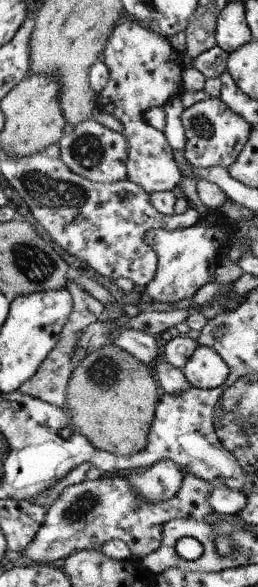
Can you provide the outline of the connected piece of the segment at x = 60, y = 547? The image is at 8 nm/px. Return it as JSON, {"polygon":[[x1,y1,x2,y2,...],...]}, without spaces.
{"polygon":[[115,473,112,477,86,479,78,485,68,485,62,495,47,508,43,527,40,527,24,555,34,563,50,566,78,551,98,549,101,543,119,539,128,544,132,554,143,559,159,549,163,541,164,523,170,519,192,518,205,522,208,515,219,515,208,503,208,495,212,495,212,491,212,483,192,473,183,478,178,494,156,503,140,501,128,485,127,474]]}

